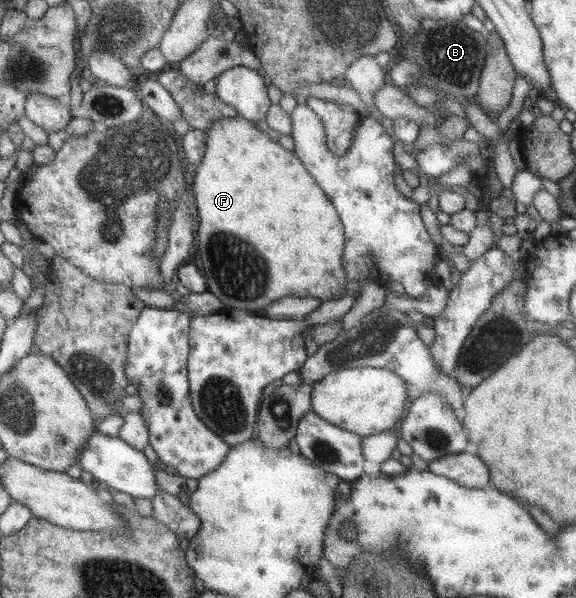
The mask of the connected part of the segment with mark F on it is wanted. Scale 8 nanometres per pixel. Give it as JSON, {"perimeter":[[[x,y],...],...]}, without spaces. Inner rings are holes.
{"perimeter":[[[243,117],[222,118],[214,120],[204,130],[204,153],[201,162],[196,166],[192,184],[193,196],[197,206],[197,246],[199,258],[203,262],[203,272],[206,279],[207,291],[221,301],[223,306],[241,308],[241,310],[255,311],[265,309],[274,300],[284,296],[317,297],[320,302],[344,296],[346,294],[345,273],[341,269],[341,256],[344,250],[344,228],[339,220],[334,206],[327,200],[321,187],[312,179],[303,163],[291,152],[283,149],[277,141],[269,136],[268,132],[259,131],[255,124]]]}

